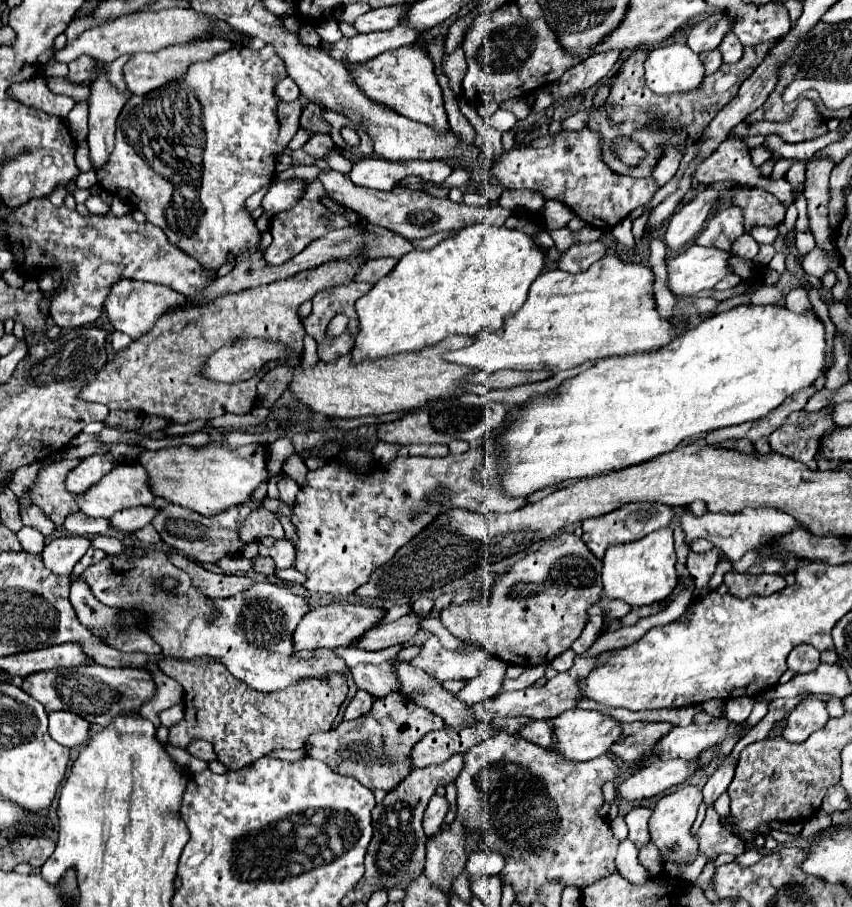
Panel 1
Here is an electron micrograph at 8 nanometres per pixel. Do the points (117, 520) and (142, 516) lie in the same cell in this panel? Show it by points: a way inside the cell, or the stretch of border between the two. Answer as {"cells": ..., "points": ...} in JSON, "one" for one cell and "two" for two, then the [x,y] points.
{"cells":"one","points":[[129,524]]}

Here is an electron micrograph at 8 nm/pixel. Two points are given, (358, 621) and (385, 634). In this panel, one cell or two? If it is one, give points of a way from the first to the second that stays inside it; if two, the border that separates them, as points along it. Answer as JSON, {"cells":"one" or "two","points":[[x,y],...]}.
{"cells":"two","points":[[351,646],[360,637],[363,637],[364,633],[377,626]]}

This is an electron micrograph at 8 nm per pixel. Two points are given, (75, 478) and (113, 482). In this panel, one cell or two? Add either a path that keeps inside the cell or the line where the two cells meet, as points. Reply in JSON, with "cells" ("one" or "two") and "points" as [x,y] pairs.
{"cells":"two","points":[[75,496],[81,496],[81,494],[86,493],[101,478],[104,478],[105,474],[111,473],[112,469],[115,469],[119,464]]}

